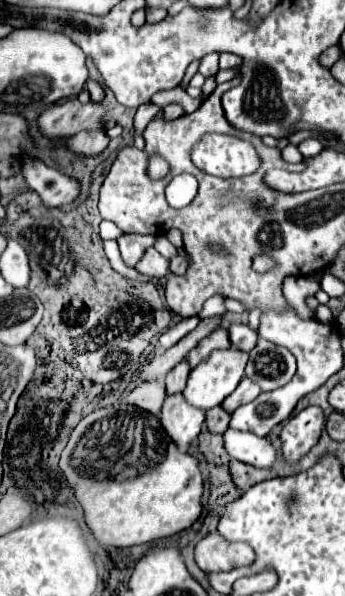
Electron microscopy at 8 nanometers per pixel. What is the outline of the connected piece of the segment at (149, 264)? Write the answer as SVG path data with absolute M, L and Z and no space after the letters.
M150 247L146 249L144 257L138 261L136 271L152 279L162 279L168 275L168 259L164 259L154 247Z

